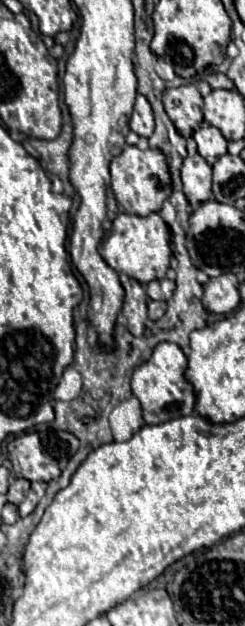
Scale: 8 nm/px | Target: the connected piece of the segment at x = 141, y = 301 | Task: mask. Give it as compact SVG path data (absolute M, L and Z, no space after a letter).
M120 274L120 282L122 282L122 288L126 292L122 314L128 318L128 330L134 336L142 336L144 334L144 324L148 320L146 292L134 278L128 278L126 274Z

